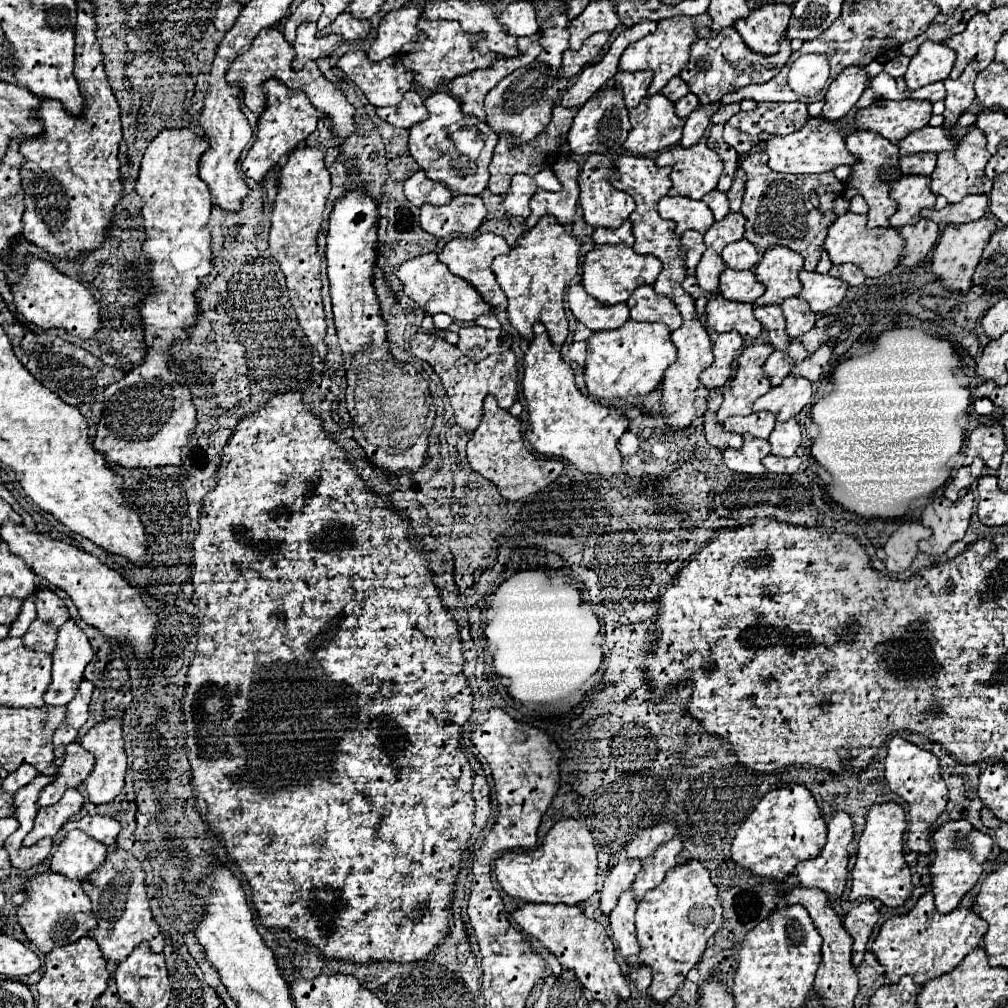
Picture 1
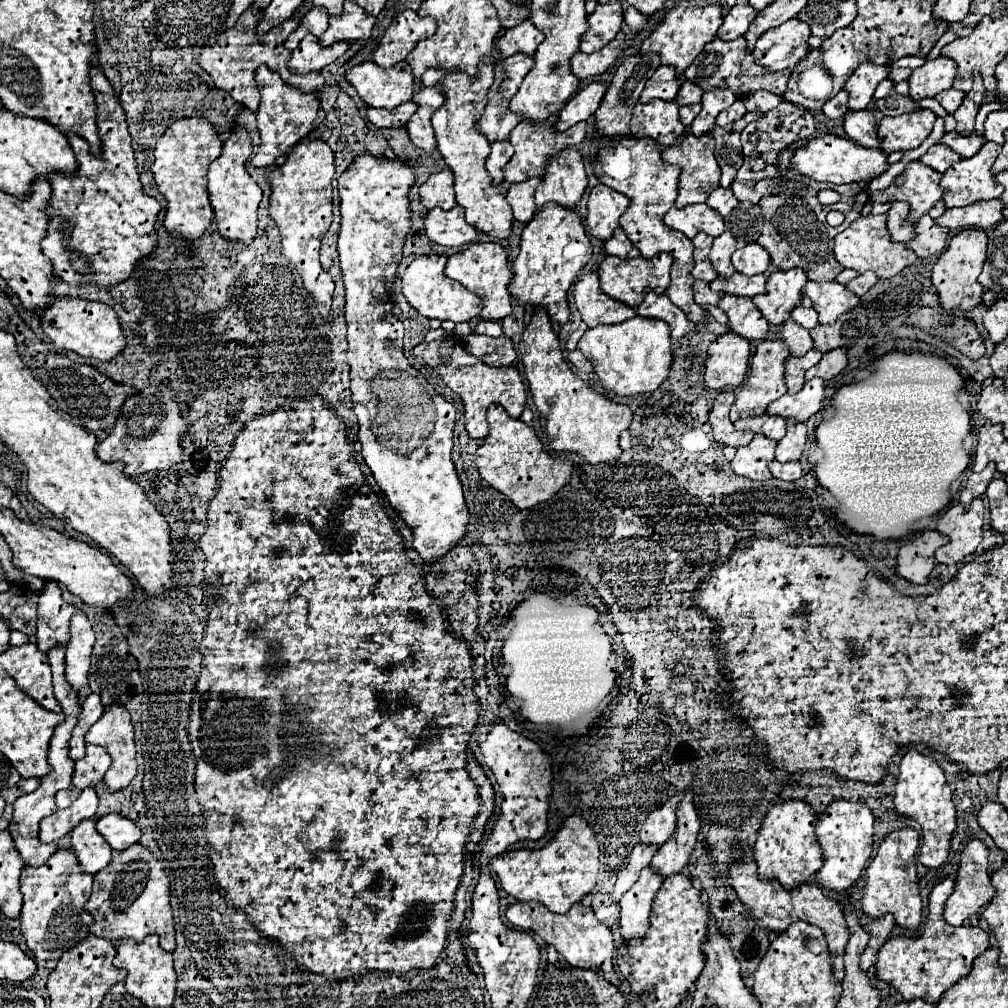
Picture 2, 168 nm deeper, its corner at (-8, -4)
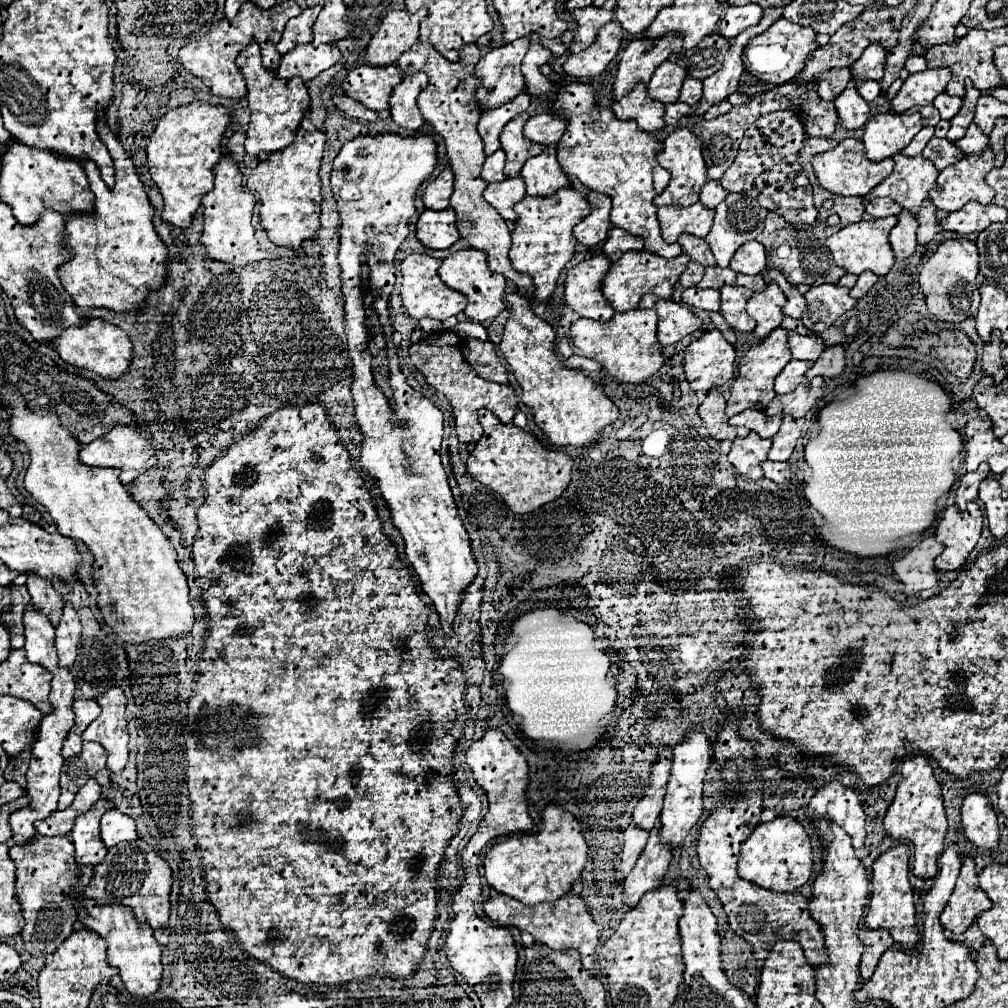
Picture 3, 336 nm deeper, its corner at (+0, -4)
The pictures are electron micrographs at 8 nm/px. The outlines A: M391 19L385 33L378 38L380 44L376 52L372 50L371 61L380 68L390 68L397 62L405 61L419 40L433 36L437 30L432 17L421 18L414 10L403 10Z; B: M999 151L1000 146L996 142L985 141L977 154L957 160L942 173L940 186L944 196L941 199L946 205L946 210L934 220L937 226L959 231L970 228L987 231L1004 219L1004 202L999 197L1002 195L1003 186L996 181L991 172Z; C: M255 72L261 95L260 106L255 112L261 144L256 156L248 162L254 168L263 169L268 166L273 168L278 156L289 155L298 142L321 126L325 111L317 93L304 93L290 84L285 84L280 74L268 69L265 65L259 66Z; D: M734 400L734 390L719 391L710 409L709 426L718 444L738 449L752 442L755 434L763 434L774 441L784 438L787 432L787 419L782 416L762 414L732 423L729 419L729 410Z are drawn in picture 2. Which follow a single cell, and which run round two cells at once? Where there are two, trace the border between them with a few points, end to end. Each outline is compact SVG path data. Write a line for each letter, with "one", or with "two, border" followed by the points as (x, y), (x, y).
A: one
B: two, border (998, 197), (987, 200), (981, 199), (966, 205), (948, 207), (946, 209)
C: one
D: two, border (733, 423), (733, 427), (739, 431), (749, 430), (755, 433)

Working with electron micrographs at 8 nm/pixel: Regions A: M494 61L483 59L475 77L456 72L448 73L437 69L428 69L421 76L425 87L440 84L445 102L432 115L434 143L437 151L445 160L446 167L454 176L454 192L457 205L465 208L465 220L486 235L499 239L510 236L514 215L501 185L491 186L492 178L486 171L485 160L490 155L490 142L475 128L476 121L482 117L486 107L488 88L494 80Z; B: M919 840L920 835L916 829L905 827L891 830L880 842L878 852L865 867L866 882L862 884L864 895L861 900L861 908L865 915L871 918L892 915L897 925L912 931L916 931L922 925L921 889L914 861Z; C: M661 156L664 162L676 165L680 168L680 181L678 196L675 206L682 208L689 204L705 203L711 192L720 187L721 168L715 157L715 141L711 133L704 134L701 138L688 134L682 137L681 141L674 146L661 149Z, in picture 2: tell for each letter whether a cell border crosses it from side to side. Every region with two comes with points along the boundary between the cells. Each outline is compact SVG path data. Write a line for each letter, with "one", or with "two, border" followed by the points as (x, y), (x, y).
A: one
B: one
C: one

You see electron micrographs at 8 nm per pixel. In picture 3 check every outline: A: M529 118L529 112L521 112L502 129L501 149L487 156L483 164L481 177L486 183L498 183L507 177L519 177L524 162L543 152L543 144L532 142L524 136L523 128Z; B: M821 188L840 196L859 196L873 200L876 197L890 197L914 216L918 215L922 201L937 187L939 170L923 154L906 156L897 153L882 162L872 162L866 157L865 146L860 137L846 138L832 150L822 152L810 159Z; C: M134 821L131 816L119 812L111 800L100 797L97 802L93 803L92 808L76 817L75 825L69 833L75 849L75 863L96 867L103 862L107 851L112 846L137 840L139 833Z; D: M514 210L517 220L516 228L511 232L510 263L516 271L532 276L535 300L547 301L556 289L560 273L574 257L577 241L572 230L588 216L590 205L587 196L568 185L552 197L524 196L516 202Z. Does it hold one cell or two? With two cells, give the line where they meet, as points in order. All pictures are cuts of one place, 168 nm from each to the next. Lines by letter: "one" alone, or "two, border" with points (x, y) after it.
A: two, border (500, 149), (505, 154), (503, 172), (506, 177)
B: two, border (891, 156), (894, 162), (891, 172), (863, 197)
C: two, border (115, 809), (108, 809), (100, 819), (101, 841), (108, 848)
D: one

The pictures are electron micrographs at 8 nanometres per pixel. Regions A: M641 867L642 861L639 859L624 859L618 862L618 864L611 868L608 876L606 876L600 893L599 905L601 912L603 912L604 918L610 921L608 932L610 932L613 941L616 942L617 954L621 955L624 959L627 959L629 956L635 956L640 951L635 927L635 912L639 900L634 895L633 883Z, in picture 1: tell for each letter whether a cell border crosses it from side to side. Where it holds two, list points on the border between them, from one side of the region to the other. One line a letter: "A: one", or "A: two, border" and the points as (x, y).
A: two, border (632, 885), (617, 898), (615, 905), (609, 912), (608, 918)

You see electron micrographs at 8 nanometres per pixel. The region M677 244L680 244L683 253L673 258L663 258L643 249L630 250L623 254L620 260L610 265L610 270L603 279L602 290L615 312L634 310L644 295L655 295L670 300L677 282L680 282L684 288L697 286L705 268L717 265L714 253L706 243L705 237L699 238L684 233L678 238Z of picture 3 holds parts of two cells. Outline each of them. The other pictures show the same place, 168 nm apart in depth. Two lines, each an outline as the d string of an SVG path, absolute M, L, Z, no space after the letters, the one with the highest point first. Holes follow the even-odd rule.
M684 233L678 238L677 244L680 244L683 253L690 257L690 262L682 273L679 282L684 288L697 286L705 268L717 265L714 253L712 253L709 244L706 243L705 237L699 238Z
M643 249L630 250L623 254L620 260L610 265L610 270L608 270L602 284L604 296L615 312L634 310L644 295L655 295L670 300L674 294L674 287L689 262L690 257L686 253L667 259Z

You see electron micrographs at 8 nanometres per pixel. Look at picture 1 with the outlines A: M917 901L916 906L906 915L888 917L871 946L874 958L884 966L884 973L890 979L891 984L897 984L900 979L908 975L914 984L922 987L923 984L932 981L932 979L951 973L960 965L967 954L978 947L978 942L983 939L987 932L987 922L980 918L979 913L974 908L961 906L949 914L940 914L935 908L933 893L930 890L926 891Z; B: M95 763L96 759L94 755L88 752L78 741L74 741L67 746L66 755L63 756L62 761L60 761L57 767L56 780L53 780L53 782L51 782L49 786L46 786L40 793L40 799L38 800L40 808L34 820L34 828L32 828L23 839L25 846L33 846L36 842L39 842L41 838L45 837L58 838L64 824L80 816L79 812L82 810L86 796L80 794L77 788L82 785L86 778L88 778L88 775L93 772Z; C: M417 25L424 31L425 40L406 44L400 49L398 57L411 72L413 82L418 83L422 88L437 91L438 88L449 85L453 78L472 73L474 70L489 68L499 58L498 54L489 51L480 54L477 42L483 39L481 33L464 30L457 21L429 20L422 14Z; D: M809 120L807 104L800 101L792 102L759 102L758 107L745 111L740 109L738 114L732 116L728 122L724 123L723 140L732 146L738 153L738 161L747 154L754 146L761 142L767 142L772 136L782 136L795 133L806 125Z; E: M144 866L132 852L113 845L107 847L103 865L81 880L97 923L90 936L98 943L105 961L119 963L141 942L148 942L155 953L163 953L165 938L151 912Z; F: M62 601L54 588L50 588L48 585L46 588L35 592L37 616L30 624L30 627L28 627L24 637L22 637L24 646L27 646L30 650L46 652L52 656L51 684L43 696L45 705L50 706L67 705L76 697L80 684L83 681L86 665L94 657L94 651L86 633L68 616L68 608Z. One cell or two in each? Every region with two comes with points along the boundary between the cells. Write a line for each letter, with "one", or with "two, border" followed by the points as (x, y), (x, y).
A: one
B: two, border (76, 788), (70, 787), (57, 801), (51, 805), (40, 807)
C: one
D: one
E: one
F: two, border (69, 617), (58, 628), (55, 646), (50, 653)

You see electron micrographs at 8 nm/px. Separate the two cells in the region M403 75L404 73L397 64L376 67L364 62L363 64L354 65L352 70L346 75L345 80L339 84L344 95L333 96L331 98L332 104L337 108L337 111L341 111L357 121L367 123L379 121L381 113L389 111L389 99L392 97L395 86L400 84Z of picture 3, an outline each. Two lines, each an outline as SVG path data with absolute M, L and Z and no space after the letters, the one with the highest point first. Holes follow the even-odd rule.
M364 62L354 65L339 85L348 98L361 102L369 110L385 113L390 109L389 99L403 75L397 64L376 67Z
M335 95L331 98L331 101L337 108L337 111L341 111L357 121L372 123L374 121L379 121L381 118L381 113L369 110L361 102L348 98L346 95Z

